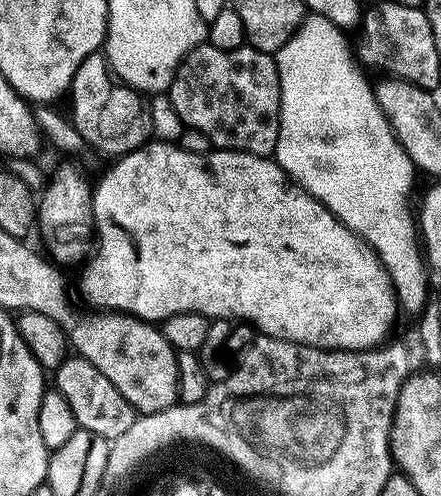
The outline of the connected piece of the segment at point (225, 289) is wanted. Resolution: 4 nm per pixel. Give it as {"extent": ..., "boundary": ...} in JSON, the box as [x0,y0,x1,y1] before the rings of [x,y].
{"extent":[81,141,399,351],"boundary":[[[150,141],[128,155],[120,156],[114,163],[117,164],[93,187],[95,250],[92,252],[93,260],[81,275],[81,291],[91,306],[99,307],[95,309],[124,313],[144,321],[164,321],[188,311],[230,321],[246,319],[258,327],[261,335],[302,343],[305,347],[322,347],[325,351],[364,351],[378,346],[386,338],[384,335],[388,333],[393,318],[399,314],[399,304],[380,257],[350,227],[339,222],[325,204],[294,183],[272,158],[224,149],[213,149],[207,155],[200,155],[187,153],[169,141]]]}

